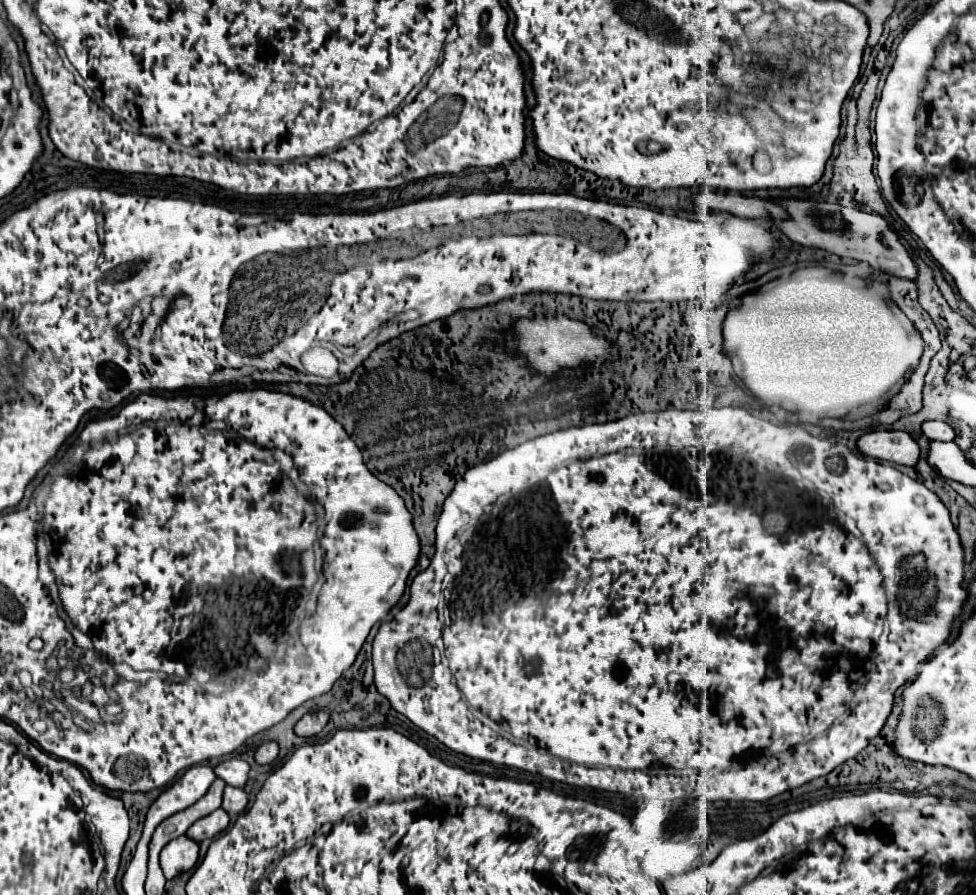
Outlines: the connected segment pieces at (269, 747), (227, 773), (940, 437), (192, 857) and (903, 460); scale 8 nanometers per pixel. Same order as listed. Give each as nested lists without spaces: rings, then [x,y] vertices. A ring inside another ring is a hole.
[[[268,741],[268,743],[262,743],[262,745],[256,749],[256,755],[254,755],[254,759],[256,759],[256,763],[260,763],[260,765],[266,765],[266,763],[272,763],[272,761],[278,757],[278,751],[280,751],[278,743],[274,743],[274,741]]]
[[[228,759],[228,761],[222,761],[220,765],[216,765],[214,773],[220,779],[224,779],[228,785],[244,787],[248,781],[248,775],[250,775],[250,765],[244,759]]]
[[[926,421],[922,425],[922,431],[930,441],[954,441],[956,439],[954,429],[944,421]]]
[[[186,835],[170,841],[160,853],[160,867],[166,879],[174,879],[174,875],[192,869],[198,863],[198,853],[198,843]]]
[[[870,431],[858,439],[862,455],[890,461],[896,465],[916,465],[920,457],[918,443],[904,431]]]

